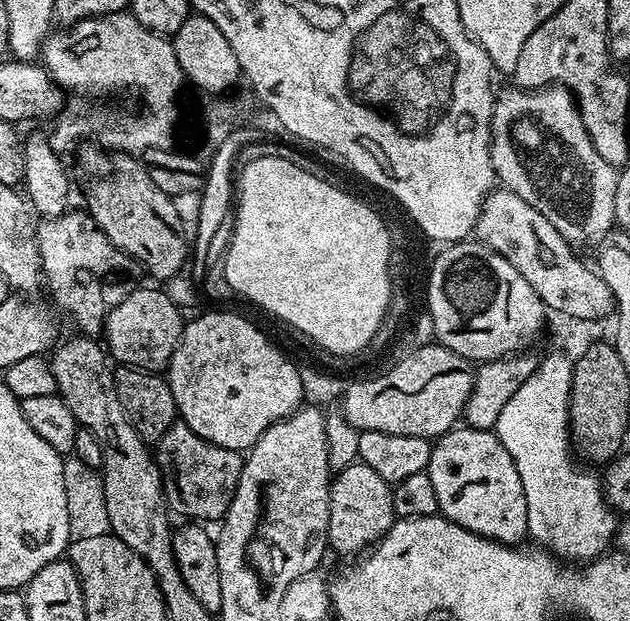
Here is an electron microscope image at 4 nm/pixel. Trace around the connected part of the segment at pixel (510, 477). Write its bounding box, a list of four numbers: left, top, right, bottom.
[427,425,528,545]

